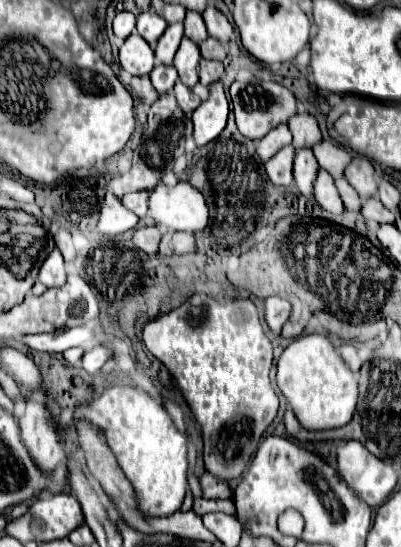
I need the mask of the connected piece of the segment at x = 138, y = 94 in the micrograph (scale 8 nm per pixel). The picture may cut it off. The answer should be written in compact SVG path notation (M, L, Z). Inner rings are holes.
M147 76L131 78L131 92L135 98L143 100L145 104L153 104L157 100L157 92L153 92L153 84Z

